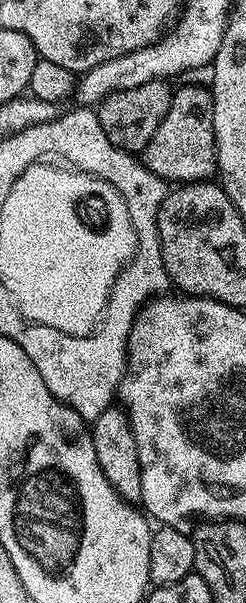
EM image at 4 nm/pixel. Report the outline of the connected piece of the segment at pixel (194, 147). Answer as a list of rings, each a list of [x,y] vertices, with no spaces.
[[[197,84],[178,87],[163,122],[159,122],[159,130],[151,134],[147,146],[139,153],[139,159],[151,174],[177,186],[208,181],[212,177],[209,175],[217,172],[212,91]]]

